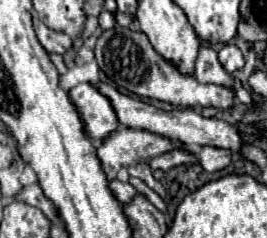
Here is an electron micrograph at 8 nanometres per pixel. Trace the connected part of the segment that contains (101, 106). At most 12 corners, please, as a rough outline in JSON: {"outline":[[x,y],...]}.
{"outline":[[93,84],[71,88],[85,134],[101,142],[117,128],[113,106]]}

